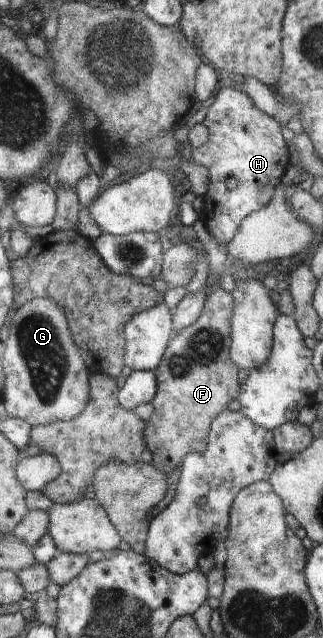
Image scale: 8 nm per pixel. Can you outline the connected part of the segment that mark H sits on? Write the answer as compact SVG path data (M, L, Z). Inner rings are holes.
M242 85L221 88L204 123L210 128L209 142L194 148L192 153L192 160L210 168L210 189L204 197L200 218L213 239L219 244L228 244L237 236L246 216L258 213L269 203L274 189L280 185L291 165L290 145L282 133L286 125L254 105ZM230 177L236 179L236 187L232 189Z

